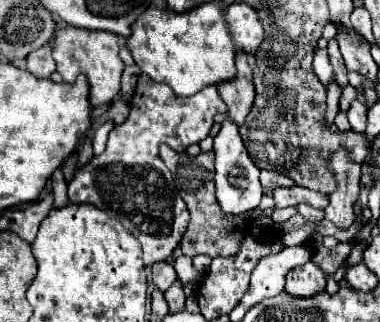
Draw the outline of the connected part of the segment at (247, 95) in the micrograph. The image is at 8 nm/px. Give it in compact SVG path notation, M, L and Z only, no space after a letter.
M236 51L236 77L232 81L220 83L220 97L228 105L228 115L234 123L242 125L246 115L250 113L254 101L254 85L252 85L252 67L248 63L248 55L244 51Z

